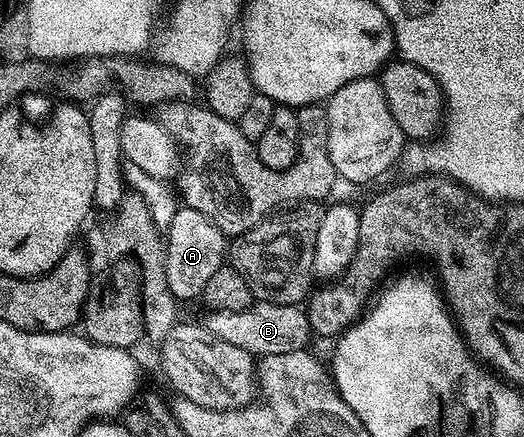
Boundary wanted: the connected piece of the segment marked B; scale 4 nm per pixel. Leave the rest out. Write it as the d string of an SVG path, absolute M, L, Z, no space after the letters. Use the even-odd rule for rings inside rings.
M255 302L245 310L208 311L206 315L201 320L203 327L208 328L217 338L233 342L233 346L241 346L241 350L250 352L256 358L269 354L302 352L308 347L307 339L313 336L306 311L293 304L269 305L266 302Z

